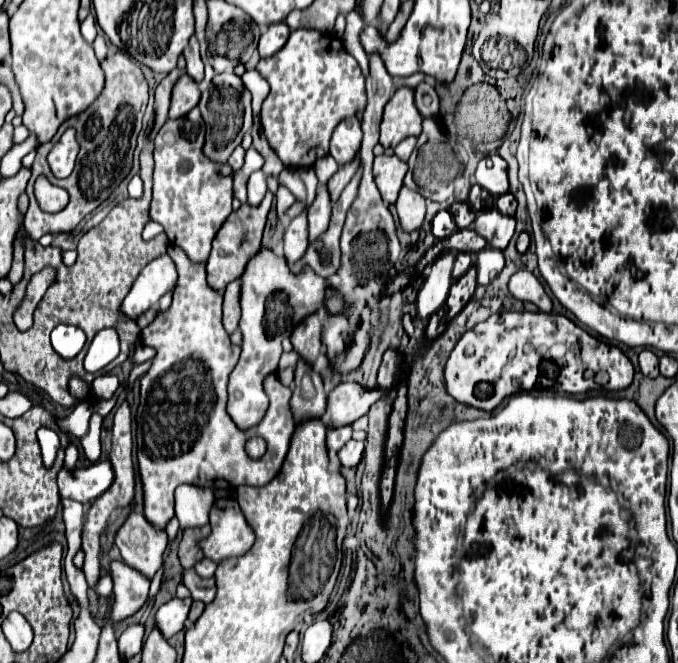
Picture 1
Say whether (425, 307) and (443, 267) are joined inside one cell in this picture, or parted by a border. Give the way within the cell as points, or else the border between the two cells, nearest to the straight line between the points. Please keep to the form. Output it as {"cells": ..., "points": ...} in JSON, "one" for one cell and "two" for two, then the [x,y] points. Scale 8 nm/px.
{"cells":"one","points":[[430,287]]}

